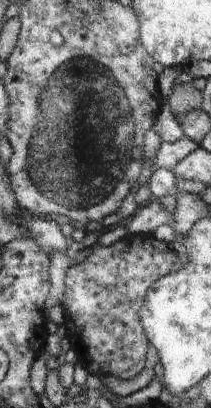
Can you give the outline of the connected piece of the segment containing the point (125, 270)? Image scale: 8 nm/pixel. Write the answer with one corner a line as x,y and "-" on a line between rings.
127,234
110,246
94,243
91,255
83,262
70,265
66,271
65,297
63,304
67,329
66,347
72,348
83,369
101,378
113,375
118,379
133,379
145,367
145,353
149,349
147,333
140,321
139,312
143,309
147,291
157,279
164,278
171,271
181,271
181,261
167,247
167,242
157,240
154,234

